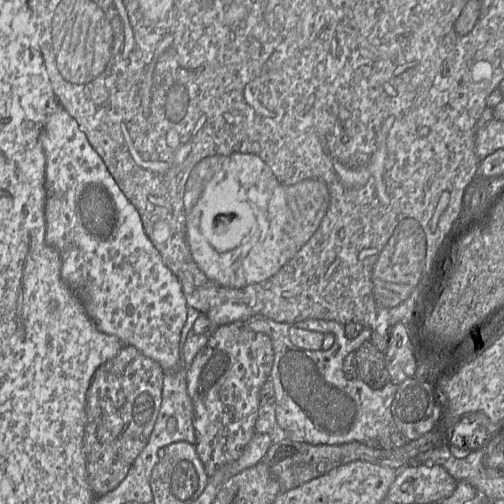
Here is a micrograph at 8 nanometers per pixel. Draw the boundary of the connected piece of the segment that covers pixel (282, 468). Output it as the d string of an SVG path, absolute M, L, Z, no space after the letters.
M446 423L437 431L431 431L416 440L410 440L406 445L382 449L378 446L368 446L360 442L349 442L337 445L312 445L305 442L284 439L273 442L263 461L268 465L272 474L280 484L282 492L294 489L302 484L322 476L332 469L353 461L367 461L382 467L401 470L416 462L417 457L426 451L447 443L455 424Z

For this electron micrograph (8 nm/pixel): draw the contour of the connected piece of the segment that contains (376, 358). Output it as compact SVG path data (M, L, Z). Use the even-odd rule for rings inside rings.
M365 341L356 351L358 378L373 389L380 389L390 381L386 368L385 352L379 351L370 341Z

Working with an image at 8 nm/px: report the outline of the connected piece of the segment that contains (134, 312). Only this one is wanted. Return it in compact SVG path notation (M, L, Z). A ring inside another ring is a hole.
M62 107L48 117L41 132L41 144L46 158L45 169L45 239L54 247L61 256L61 276L65 283L79 297L88 314L97 328L106 334L118 337L124 345L131 345L140 350L145 356L156 361L164 372L176 372L187 368L183 364L183 352L180 344L181 331L187 320L186 299L177 277L165 266L162 258L147 236L140 214L133 204L127 199L109 173L101 157L90 145L85 133L79 128L77 121L70 116Z

